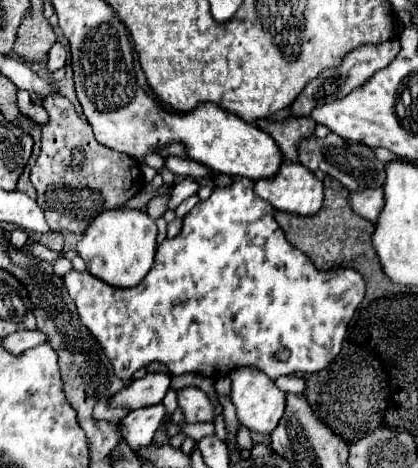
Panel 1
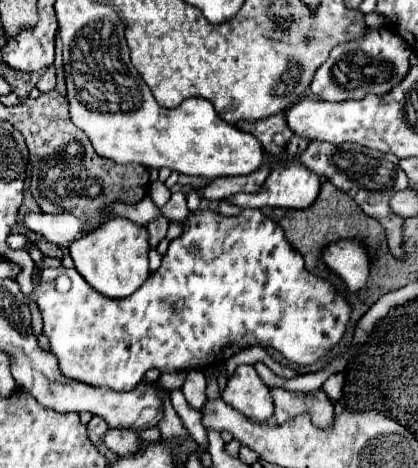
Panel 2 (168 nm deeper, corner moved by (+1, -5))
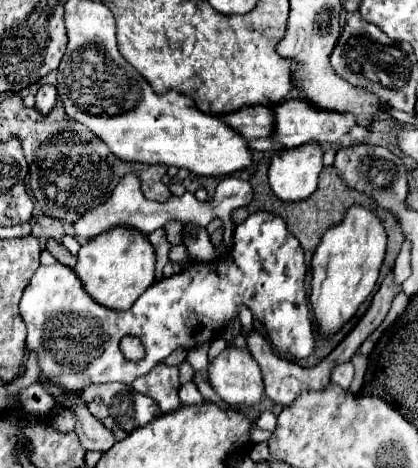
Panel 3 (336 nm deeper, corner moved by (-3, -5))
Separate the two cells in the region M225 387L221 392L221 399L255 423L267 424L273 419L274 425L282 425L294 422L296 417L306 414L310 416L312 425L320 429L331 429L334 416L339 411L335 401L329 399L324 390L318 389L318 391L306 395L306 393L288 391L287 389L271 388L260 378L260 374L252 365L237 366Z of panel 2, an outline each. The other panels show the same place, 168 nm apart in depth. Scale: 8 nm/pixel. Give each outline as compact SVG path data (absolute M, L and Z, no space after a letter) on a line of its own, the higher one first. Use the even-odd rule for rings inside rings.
M237 366L225 387L221 399L227 405L255 423L267 424L272 421L275 406L271 387L260 378L254 366Z
M271 388L274 401L274 425L294 422L300 415L309 415L312 425L320 429L331 429L334 416L339 408L335 401L329 399L324 390L318 389L314 393L298 393L287 389Z

